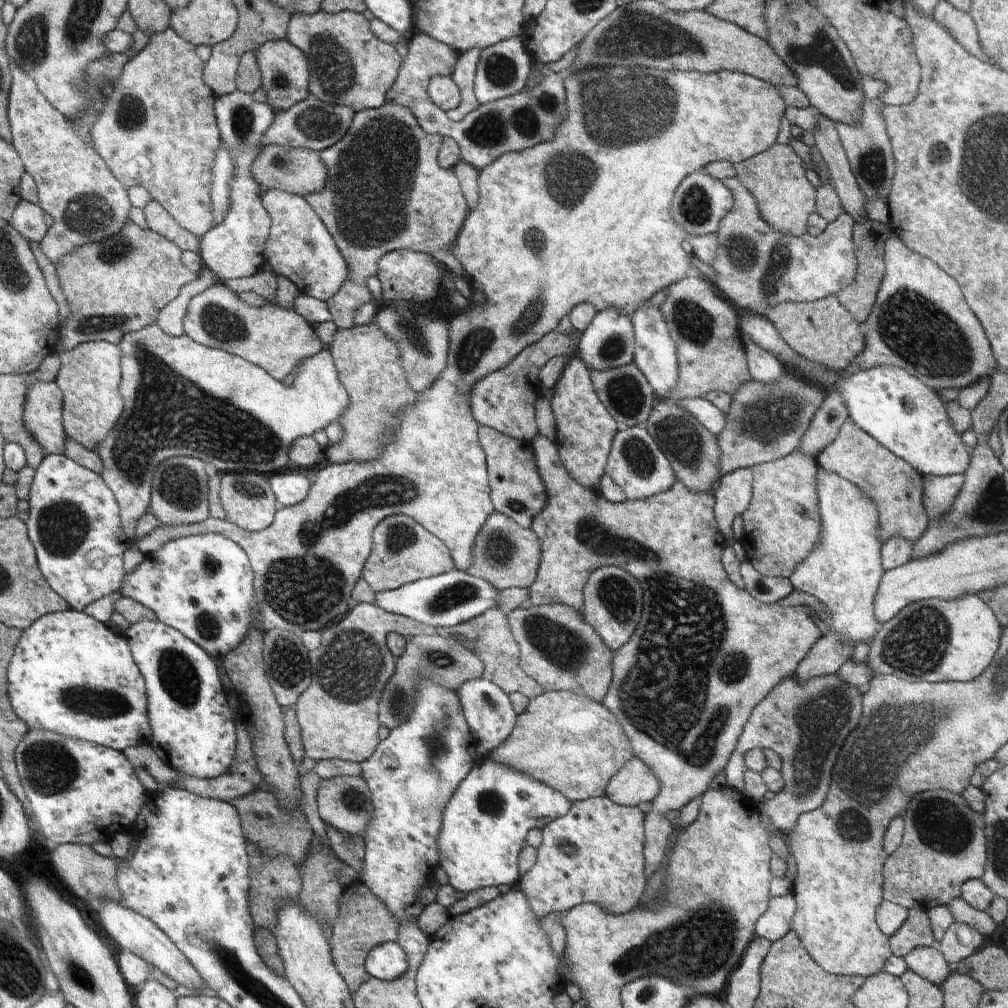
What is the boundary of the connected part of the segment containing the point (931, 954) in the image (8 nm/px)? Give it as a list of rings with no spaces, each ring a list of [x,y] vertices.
[[[932,947],[915,948],[903,959],[907,962],[910,971],[918,973],[922,978],[939,987],[952,973],[948,969],[948,962],[944,955]]]

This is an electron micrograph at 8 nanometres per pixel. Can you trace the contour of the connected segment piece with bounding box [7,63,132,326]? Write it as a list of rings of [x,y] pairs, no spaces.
[[[10,64],[12,82],[8,99],[8,118],[11,124],[11,143],[20,155],[20,160],[28,173],[36,183],[39,196],[39,205],[48,212],[54,219],[52,226],[47,228],[46,236],[39,242],[28,241],[32,252],[36,257],[36,262],[44,275],[45,283],[51,292],[52,298],[56,301],[59,312],[59,324],[63,325],[63,320],[69,317],[69,306],[64,291],[59,283],[55,264],[60,257],[71,253],[79,246],[88,243],[103,241],[108,237],[113,237],[119,230],[130,221],[129,201],[127,190],[119,180],[110,172],[100,155],[87,145],[69,125],[67,118],[60,114],[44,95],[38,90],[36,83],[19,67]]]

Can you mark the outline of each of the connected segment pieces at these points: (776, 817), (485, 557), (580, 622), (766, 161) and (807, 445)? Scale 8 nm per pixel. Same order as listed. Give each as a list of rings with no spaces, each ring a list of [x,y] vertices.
[[[794,674],[784,678],[752,709],[724,768],[725,789],[739,794],[743,786],[745,752],[752,749],[773,750],[783,764],[779,773],[784,786],[764,804],[764,808],[772,824],[782,834],[788,834],[802,813],[819,809],[825,801],[833,777],[833,766],[841,746],[858,726],[862,707],[861,692],[844,684],[836,674],[812,677],[804,682],[794,682]]]
[[[494,512],[474,539],[472,564],[465,571],[489,582],[498,591],[527,589],[536,580],[541,561],[540,543],[532,529],[522,528],[506,515]]]
[[[566,605],[520,607],[506,613],[519,646],[522,670],[544,691],[570,691],[601,703],[611,678],[614,652],[583,619],[582,612]]]
[[[776,142],[768,150],[733,165],[735,177],[752,193],[761,217],[764,217],[770,226],[794,236],[807,232],[808,216],[815,212],[816,188],[806,179],[805,162],[800,160],[790,145]]]
[[[834,389],[815,412],[810,426],[803,434],[798,451],[811,457],[818,457],[825,446],[834,442],[840,427],[848,420],[849,412],[841,392]]]

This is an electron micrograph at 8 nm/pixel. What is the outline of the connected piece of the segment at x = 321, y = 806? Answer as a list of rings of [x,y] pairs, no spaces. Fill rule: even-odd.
[[[361,776],[322,779],[319,781],[316,798],[317,811],[324,822],[330,823],[340,832],[363,838],[368,821],[372,822],[373,808],[371,792]]]

